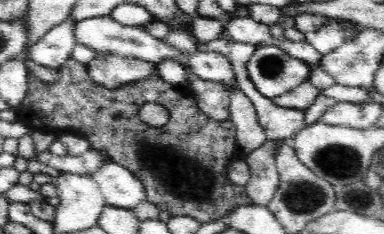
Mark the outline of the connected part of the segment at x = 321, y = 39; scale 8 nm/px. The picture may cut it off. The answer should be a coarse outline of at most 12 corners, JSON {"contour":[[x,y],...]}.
{"contour":[[323,16],[323,25],[306,42],[326,54],[351,39],[359,27]]}

